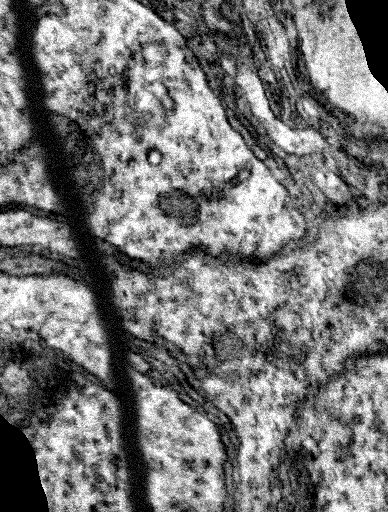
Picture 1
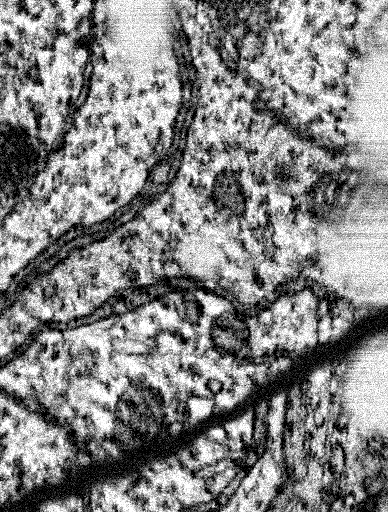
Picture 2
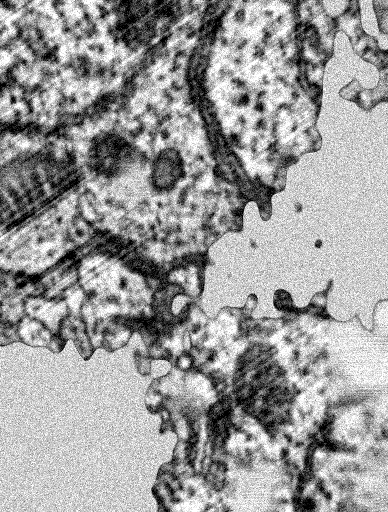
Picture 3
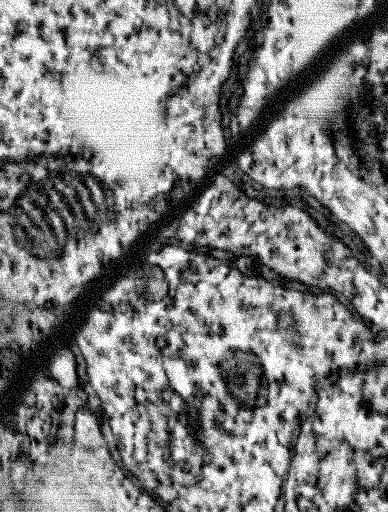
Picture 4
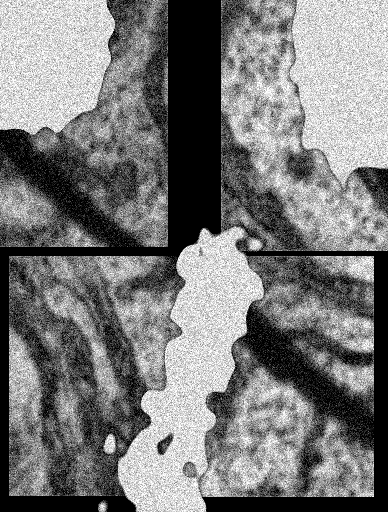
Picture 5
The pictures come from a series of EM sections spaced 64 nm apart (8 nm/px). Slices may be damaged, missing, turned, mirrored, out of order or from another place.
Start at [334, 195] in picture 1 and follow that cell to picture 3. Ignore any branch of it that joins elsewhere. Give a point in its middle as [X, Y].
[51, 312]

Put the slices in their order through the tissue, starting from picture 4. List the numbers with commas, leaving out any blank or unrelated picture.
4, 2, 3, 5, 1

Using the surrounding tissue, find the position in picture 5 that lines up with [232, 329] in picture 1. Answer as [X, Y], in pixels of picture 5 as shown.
[108, 195]

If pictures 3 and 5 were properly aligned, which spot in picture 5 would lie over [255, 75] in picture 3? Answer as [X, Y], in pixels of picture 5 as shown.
[270, 86]

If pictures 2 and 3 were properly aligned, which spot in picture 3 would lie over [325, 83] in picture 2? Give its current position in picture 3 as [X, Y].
[67, 72]

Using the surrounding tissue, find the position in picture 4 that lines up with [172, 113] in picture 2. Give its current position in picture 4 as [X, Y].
[239, 122]

